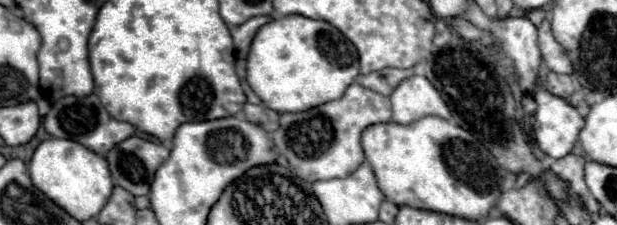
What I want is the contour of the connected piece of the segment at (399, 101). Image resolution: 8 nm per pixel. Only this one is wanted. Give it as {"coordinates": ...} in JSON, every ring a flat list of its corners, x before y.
{"coordinates":[[423,75,403,79,391,93,391,105,393,121,399,125,411,125,411,121,419,121,419,117,429,115,443,119,451,117,445,101,439,97,439,91]]}

